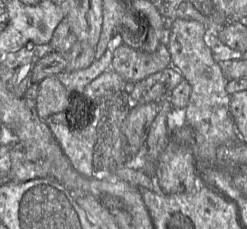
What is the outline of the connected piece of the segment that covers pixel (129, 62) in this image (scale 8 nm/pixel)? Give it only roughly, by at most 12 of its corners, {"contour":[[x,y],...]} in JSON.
{"contour":[[121,44],[111,68],[128,85],[171,66],[166,44],[153,53]]}

